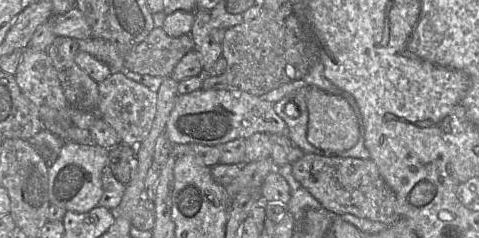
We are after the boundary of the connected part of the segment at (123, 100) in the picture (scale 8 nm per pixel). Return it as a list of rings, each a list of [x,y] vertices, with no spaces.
[[[112,72],[98,84],[99,101],[97,114],[119,135],[123,144],[137,147],[149,134],[156,115],[157,94],[137,83],[123,72]]]

